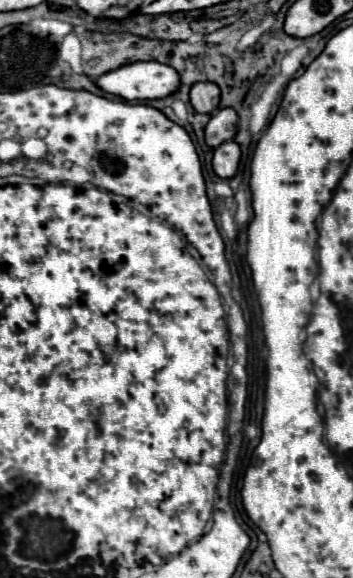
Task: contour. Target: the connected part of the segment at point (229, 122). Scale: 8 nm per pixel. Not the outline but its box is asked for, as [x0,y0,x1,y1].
[206,108,238,148]

